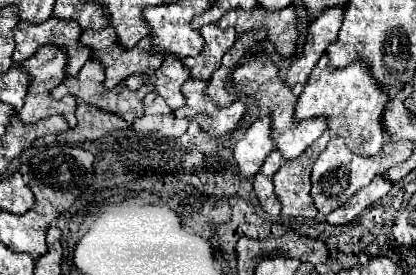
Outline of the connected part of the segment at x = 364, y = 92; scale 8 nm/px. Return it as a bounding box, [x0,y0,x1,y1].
[296,55,388,155]

